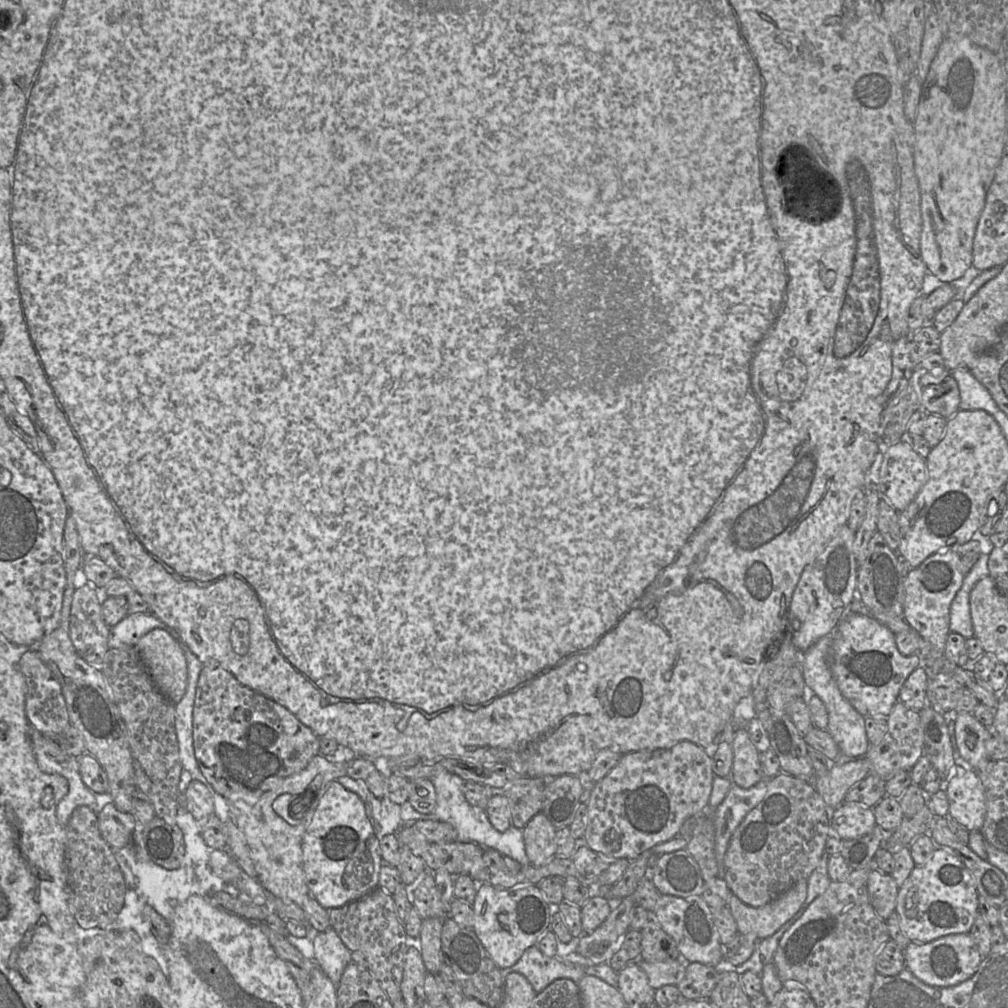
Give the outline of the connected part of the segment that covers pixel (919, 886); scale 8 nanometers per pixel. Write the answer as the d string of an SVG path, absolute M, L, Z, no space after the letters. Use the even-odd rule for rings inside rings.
M944 847L937 848L923 865L915 866L899 887L895 913L906 937L929 943L951 934L969 933L978 914L978 894L969 869Z

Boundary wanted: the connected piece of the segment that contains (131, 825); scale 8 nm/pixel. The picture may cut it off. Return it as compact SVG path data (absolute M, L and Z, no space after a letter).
M113 802L107 803L98 813L100 833L113 850L133 842L134 831L139 827L132 813L119 811Z

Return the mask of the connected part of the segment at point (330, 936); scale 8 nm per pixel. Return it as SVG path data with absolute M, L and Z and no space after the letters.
M333 927L313 937L315 962L337 986L347 965L352 962L351 951L345 946Z

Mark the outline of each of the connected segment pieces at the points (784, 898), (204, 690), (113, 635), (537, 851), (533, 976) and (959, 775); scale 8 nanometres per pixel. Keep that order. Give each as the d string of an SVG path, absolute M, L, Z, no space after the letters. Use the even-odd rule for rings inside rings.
M807 879L798 881L774 901L760 907L743 903L730 893L728 908L741 936L763 939L777 932L802 907L807 897Z
M203 663L196 688L193 709L193 747L199 769L214 793L224 797L227 801L243 800L247 804L255 804L264 793L275 786L275 783L280 783L284 778L301 771L314 756L320 753L320 738L284 706L242 685L229 671L218 663Z
M139 613L127 615L122 621L110 627L108 645L109 648L121 646L133 646L142 636L149 631L161 628L171 632L171 635L178 641L179 634L165 624L161 619L150 613Z
M542 812L523 828L525 852L531 865L541 866L556 856L556 830Z
M535 945L526 949L513 966L502 969L501 975L505 980L510 973L520 973L529 981L535 992L539 993L557 979L567 978L578 983L584 976L584 969L577 964L564 963L558 957L545 956Z
M954 765L945 793L949 805L947 816L969 832L980 831L986 815L986 801L976 771Z

